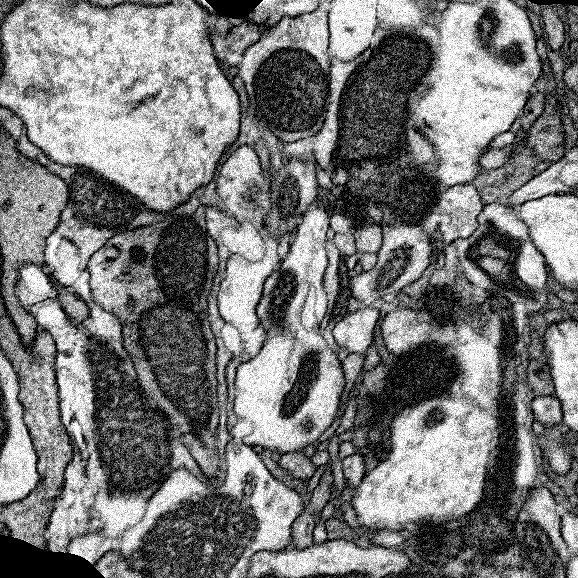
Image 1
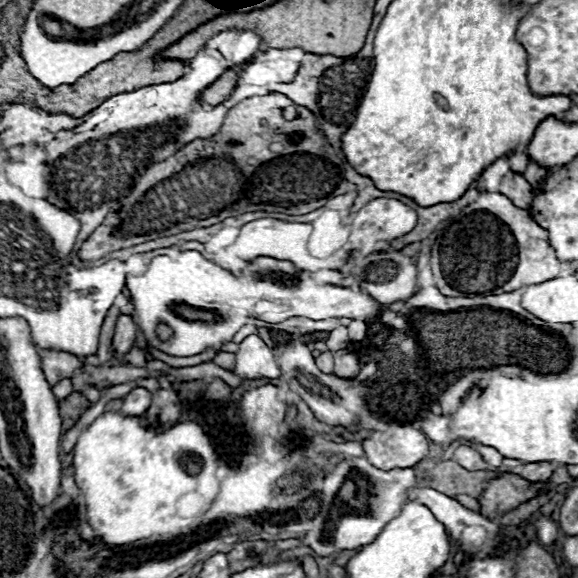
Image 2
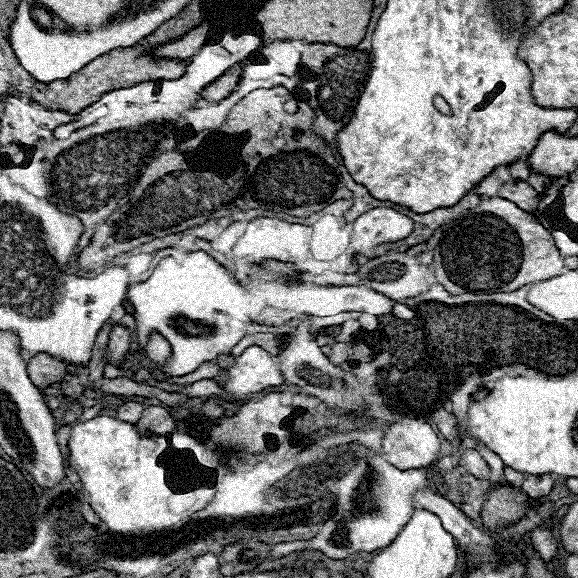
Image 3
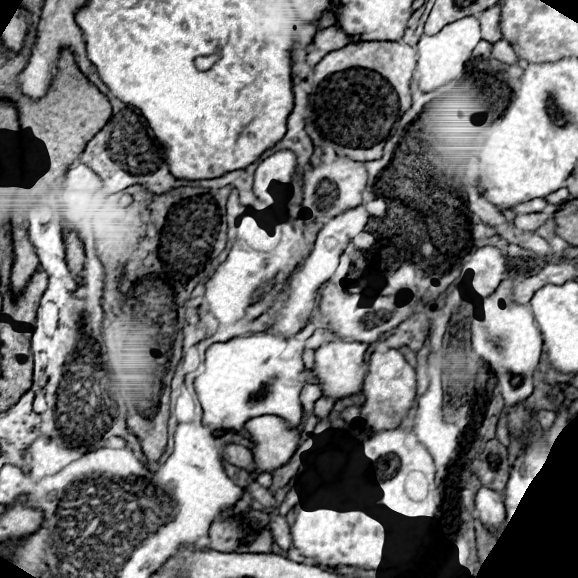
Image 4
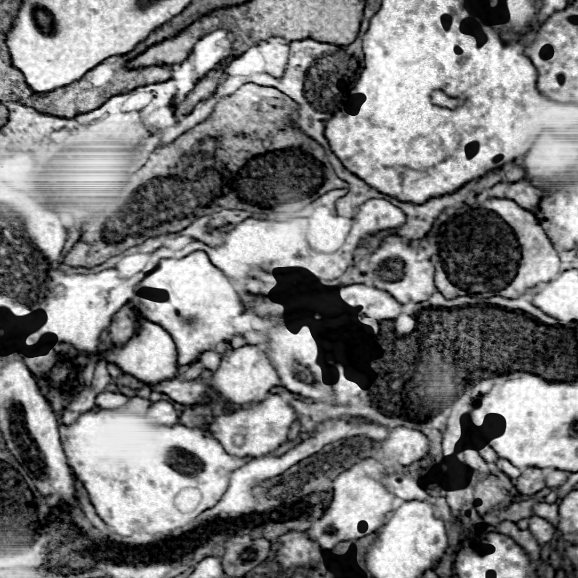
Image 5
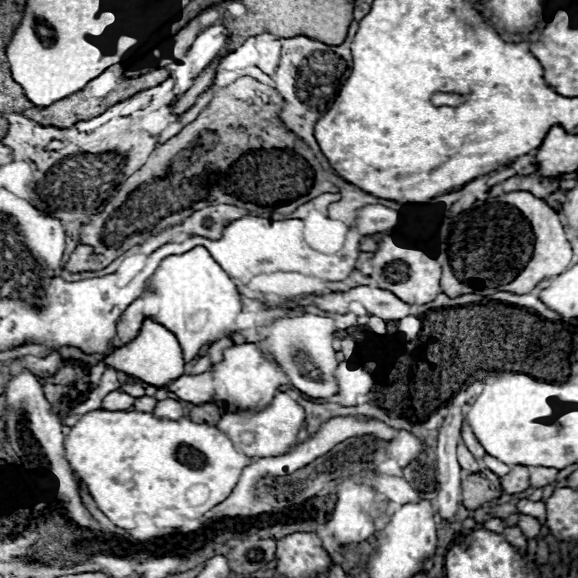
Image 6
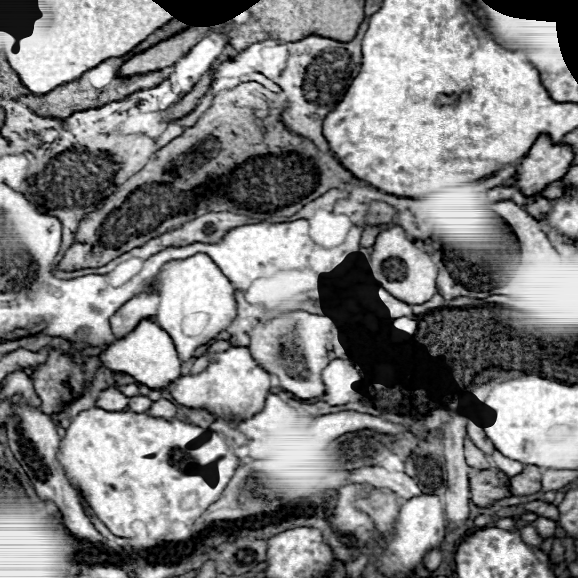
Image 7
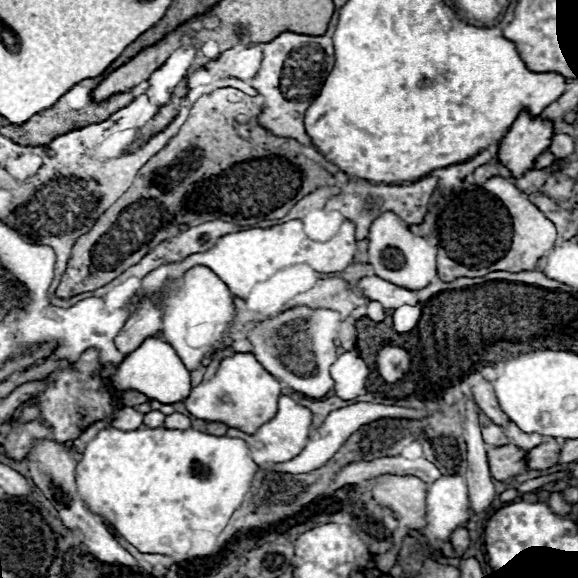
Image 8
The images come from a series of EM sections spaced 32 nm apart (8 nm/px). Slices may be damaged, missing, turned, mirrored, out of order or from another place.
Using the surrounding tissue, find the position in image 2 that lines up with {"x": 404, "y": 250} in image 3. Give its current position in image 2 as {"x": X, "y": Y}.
{"x": 404, "y": 246}

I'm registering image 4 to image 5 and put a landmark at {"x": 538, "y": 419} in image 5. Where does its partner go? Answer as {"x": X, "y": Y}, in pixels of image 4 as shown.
{"x": 530, "y": 144}

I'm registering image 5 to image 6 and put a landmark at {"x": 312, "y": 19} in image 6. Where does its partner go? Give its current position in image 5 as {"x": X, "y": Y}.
{"x": 322, "y": 19}

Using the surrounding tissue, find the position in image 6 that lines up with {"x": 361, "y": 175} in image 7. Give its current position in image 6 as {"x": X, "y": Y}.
{"x": 353, "y": 181}

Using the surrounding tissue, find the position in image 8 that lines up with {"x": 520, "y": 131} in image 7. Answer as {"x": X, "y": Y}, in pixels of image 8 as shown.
{"x": 501, "y": 106}

